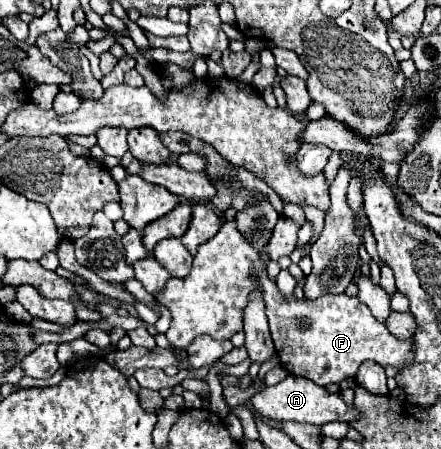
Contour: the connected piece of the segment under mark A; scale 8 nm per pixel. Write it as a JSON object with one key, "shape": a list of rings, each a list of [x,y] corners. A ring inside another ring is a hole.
{"shape":[[[288,375],[284,381],[280,381],[274,387],[266,387],[252,395],[250,405],[256,413],[260,413],[266,419],[274,419],[278,423],[282,421],[298,421],[298,423],[312,423],[312,425],[324,425],[330,421],[346,421],[358,417],[358,411],[352,405],[346,405],[338,393],[330,393],[326,387],[320,387],[312,383],[310,379],[300,379],[296,375]]]}

